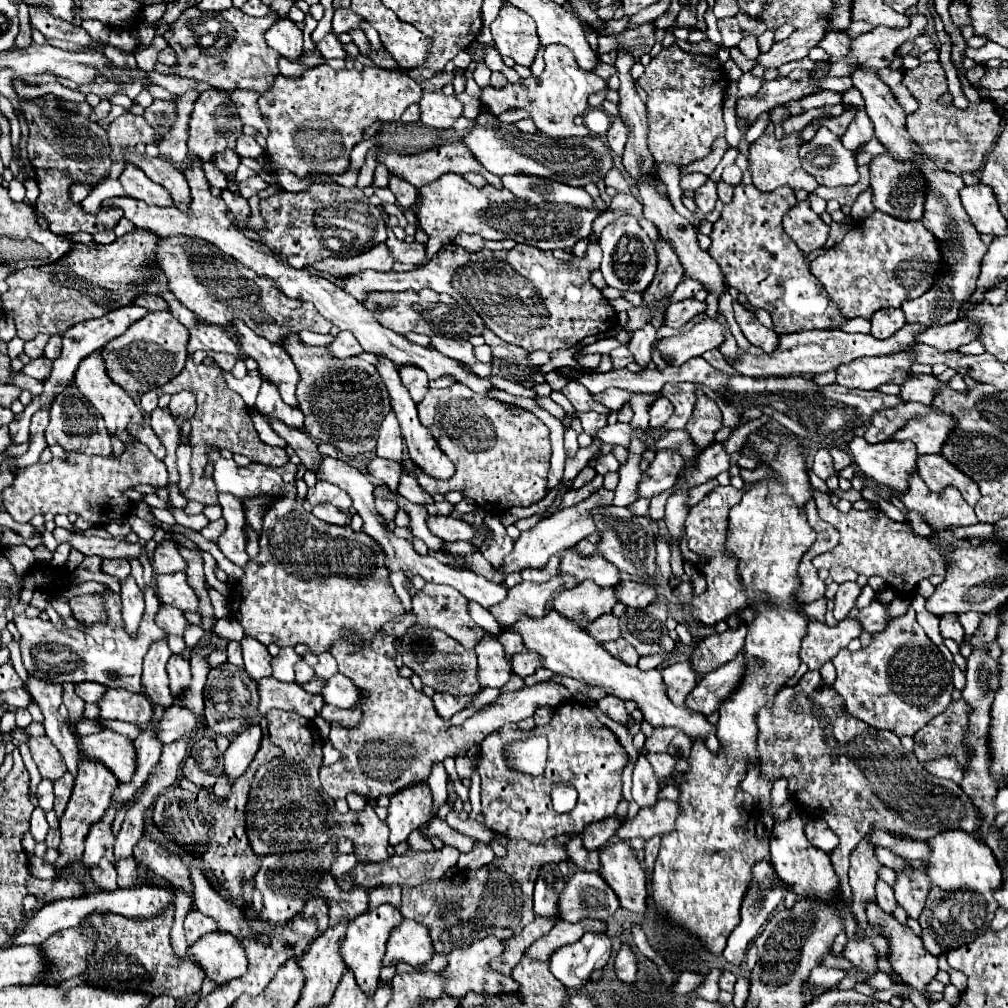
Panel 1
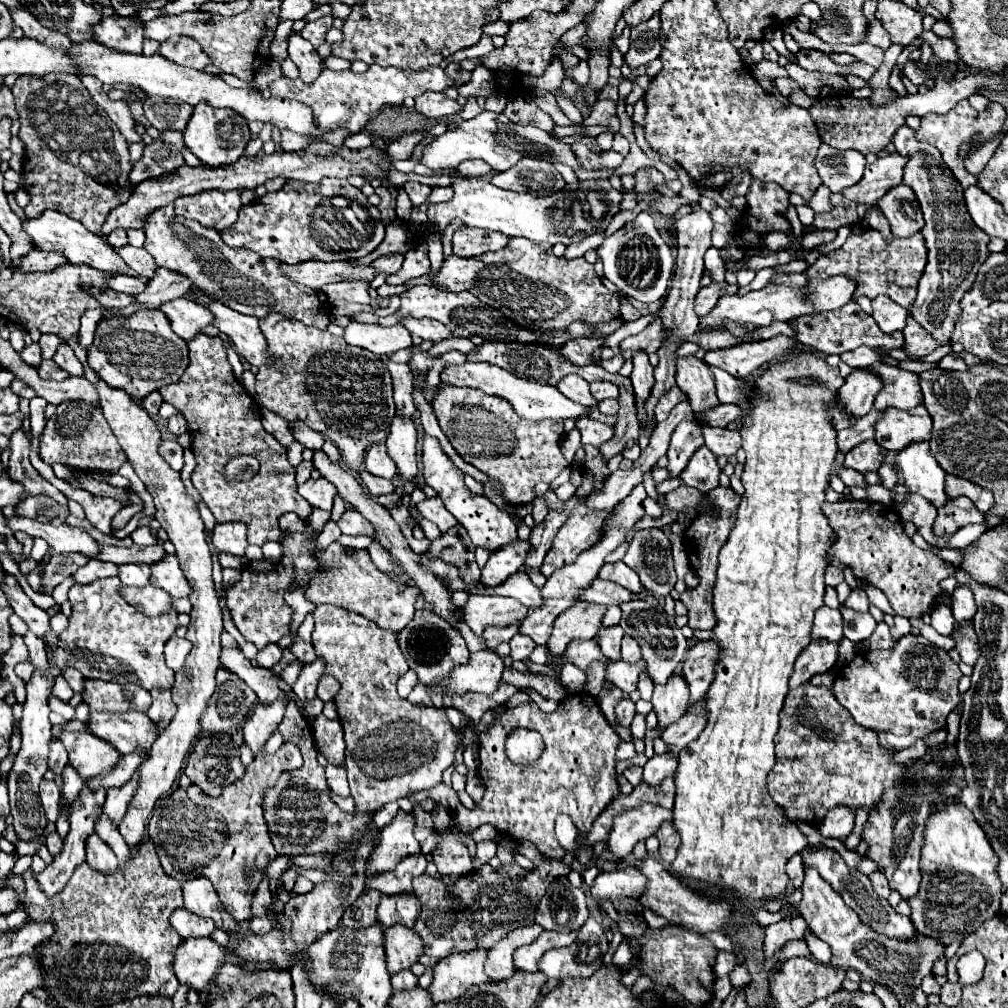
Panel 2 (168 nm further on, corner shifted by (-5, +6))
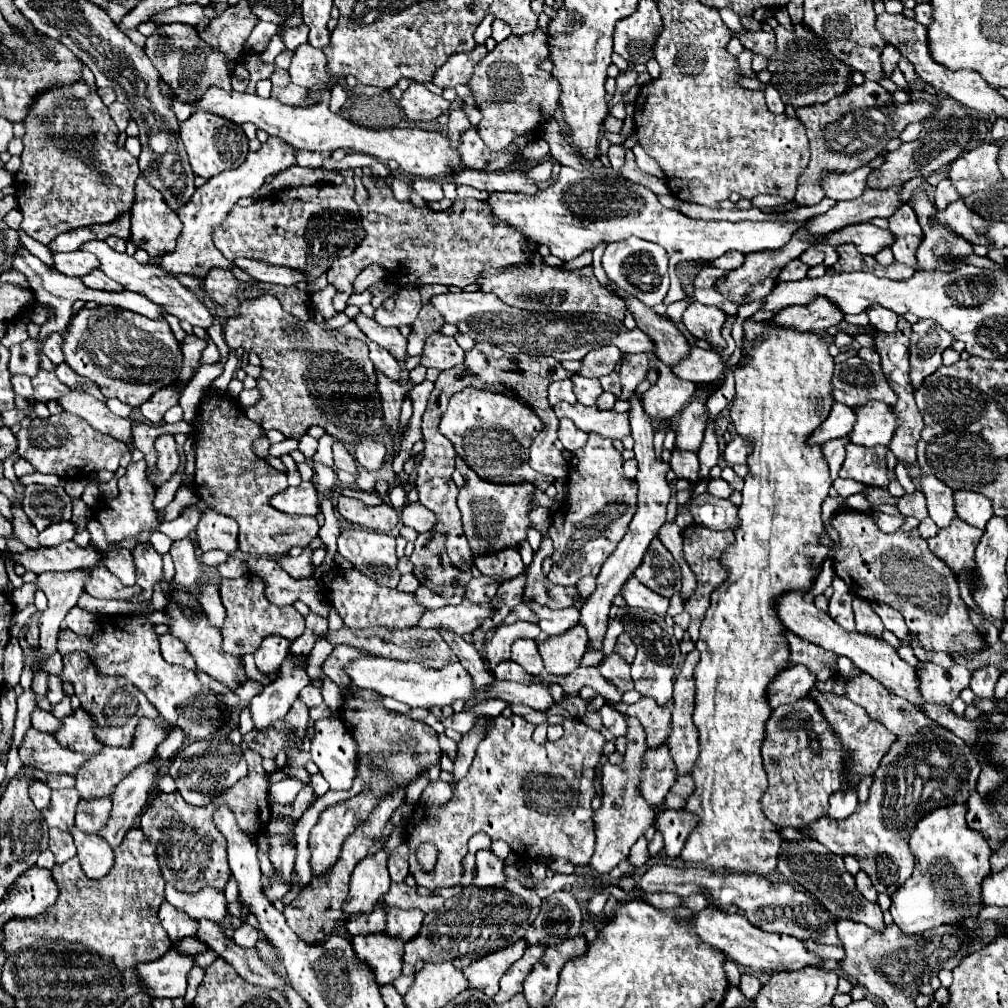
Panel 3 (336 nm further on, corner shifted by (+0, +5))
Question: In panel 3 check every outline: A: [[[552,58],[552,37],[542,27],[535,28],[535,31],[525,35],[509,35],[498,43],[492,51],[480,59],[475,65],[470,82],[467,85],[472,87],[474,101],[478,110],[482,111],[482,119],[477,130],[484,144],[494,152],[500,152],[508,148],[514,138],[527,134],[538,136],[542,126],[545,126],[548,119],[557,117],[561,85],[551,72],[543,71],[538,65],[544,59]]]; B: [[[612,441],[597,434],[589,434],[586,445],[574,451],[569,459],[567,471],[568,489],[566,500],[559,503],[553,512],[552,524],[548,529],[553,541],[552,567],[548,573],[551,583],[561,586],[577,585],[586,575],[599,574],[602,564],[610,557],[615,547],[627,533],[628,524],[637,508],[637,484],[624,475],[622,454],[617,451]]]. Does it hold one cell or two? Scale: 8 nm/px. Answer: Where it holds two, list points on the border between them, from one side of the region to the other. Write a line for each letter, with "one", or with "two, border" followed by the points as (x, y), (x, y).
A: one
B: one

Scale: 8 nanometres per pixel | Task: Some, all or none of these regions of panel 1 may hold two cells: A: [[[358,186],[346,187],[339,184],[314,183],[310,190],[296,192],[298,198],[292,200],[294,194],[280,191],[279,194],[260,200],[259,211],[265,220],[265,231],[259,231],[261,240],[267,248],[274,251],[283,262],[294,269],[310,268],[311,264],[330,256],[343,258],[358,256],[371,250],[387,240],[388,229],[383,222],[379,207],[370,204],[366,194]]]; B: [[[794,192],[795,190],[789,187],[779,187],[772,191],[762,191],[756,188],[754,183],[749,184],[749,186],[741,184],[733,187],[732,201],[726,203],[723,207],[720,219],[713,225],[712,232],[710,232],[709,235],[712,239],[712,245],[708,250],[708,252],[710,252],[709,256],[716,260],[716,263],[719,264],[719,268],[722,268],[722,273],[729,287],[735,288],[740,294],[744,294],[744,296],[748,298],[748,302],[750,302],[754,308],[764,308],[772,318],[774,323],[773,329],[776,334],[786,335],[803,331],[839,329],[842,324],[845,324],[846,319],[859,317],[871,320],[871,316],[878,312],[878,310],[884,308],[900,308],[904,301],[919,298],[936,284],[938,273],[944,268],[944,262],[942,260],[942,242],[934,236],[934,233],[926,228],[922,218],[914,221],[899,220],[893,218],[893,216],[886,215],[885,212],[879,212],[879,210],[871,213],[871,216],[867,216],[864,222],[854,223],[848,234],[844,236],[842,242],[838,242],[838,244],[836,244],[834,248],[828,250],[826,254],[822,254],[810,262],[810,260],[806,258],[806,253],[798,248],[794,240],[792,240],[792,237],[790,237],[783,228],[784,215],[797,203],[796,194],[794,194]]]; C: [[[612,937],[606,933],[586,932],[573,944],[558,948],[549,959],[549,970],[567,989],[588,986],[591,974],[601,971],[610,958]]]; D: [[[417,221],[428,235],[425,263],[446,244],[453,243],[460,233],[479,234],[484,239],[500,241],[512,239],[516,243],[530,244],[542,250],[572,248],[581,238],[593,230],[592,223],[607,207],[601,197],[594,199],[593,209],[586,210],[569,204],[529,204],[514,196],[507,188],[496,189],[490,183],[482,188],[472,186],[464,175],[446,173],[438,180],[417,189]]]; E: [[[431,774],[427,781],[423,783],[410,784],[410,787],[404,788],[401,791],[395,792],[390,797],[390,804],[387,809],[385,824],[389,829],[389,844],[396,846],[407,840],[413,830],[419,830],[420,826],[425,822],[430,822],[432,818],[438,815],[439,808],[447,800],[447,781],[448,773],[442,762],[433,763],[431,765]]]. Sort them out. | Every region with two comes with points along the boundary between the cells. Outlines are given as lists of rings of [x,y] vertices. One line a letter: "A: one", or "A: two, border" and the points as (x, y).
A: one
B: two, border (811, 262), (809, 270), (833, 301), (835, 307), (846, 318)
C: one
D: one
E: two, border (427, 780), (433, 799), (428, 821)

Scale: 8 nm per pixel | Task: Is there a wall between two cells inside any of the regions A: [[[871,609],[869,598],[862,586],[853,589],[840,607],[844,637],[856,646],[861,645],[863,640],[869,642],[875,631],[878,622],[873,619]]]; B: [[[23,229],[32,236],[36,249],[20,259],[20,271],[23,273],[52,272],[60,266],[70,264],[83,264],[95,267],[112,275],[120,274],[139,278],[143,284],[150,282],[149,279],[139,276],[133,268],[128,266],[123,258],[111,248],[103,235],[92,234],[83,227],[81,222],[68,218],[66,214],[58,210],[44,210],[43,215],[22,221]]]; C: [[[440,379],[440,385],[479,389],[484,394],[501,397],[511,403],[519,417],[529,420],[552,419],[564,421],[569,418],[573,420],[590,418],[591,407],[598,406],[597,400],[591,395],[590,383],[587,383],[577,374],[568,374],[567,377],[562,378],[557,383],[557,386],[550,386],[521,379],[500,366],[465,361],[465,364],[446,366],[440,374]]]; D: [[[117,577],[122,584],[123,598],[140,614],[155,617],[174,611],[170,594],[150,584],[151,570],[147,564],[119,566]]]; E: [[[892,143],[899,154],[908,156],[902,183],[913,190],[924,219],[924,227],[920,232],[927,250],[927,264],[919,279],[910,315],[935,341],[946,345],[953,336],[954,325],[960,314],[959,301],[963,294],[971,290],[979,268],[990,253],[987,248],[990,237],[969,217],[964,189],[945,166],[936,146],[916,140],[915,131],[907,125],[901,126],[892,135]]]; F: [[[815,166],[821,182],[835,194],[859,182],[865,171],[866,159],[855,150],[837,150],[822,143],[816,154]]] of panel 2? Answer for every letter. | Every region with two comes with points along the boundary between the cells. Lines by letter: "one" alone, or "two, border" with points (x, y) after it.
A: two, border (844, 605), (857, 611), (870, 612)
B: two, border (36, 249), (60, 251), (68, 262)
C: two, border (555, 387), (570, 399), (590, 407)
D: two, border (149, 583), (140, 586), (122, 586)
E: one
F: one

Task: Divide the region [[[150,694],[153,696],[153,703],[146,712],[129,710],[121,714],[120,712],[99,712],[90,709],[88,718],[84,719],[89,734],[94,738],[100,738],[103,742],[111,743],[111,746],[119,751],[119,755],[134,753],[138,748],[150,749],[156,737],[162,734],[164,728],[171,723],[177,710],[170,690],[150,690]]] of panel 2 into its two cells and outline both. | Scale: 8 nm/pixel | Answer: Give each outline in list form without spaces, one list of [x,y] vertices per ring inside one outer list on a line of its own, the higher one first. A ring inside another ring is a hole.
[[[150,690],[151,696],[153,696],[153,703],[144,714],[147,718],[150,718],[151,722],[156,723],[156,733],[160,735],[163,733],[171,719],[175,716],[177,706],[175,706],[170,690]]]
[[[90,709],[84,724],[89,734],[111,743],[119,755],[134,753],[138,748],[150,749],[158,737],[156,723],[151,722],[144,712],[136,710],[121,714]]]

